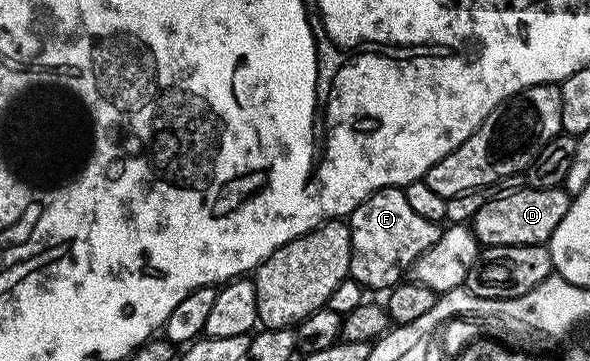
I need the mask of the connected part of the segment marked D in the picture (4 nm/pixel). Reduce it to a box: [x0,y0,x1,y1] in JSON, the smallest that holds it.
[470,185,570,248]

